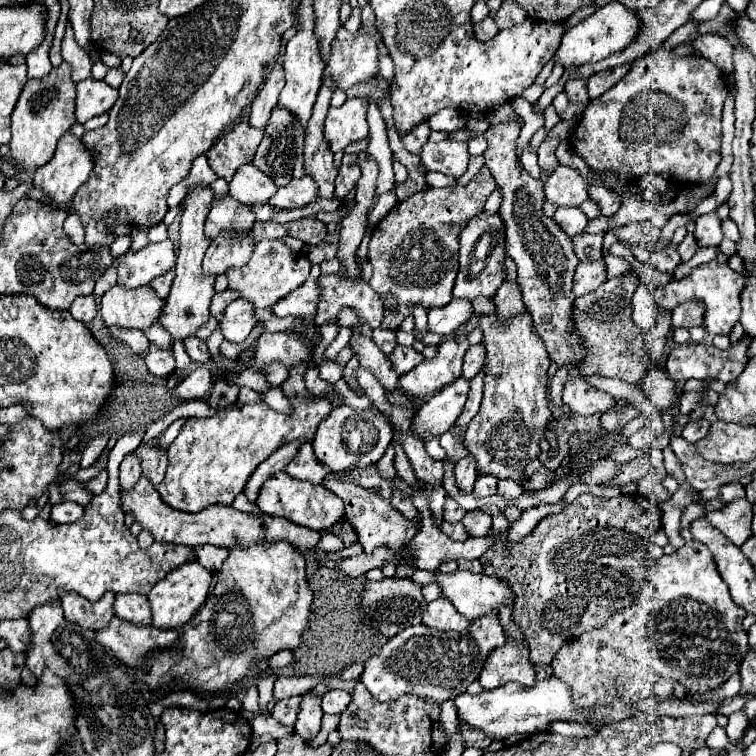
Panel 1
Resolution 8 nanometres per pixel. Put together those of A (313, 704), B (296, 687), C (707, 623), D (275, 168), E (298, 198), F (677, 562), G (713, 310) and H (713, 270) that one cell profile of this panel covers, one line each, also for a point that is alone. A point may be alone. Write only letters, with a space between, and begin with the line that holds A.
A
B
C F
D
E
G H

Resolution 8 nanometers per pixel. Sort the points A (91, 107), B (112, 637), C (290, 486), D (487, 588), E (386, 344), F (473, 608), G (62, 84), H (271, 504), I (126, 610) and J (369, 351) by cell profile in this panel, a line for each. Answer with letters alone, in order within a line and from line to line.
A
B
C H
D F
E
G
I
J

